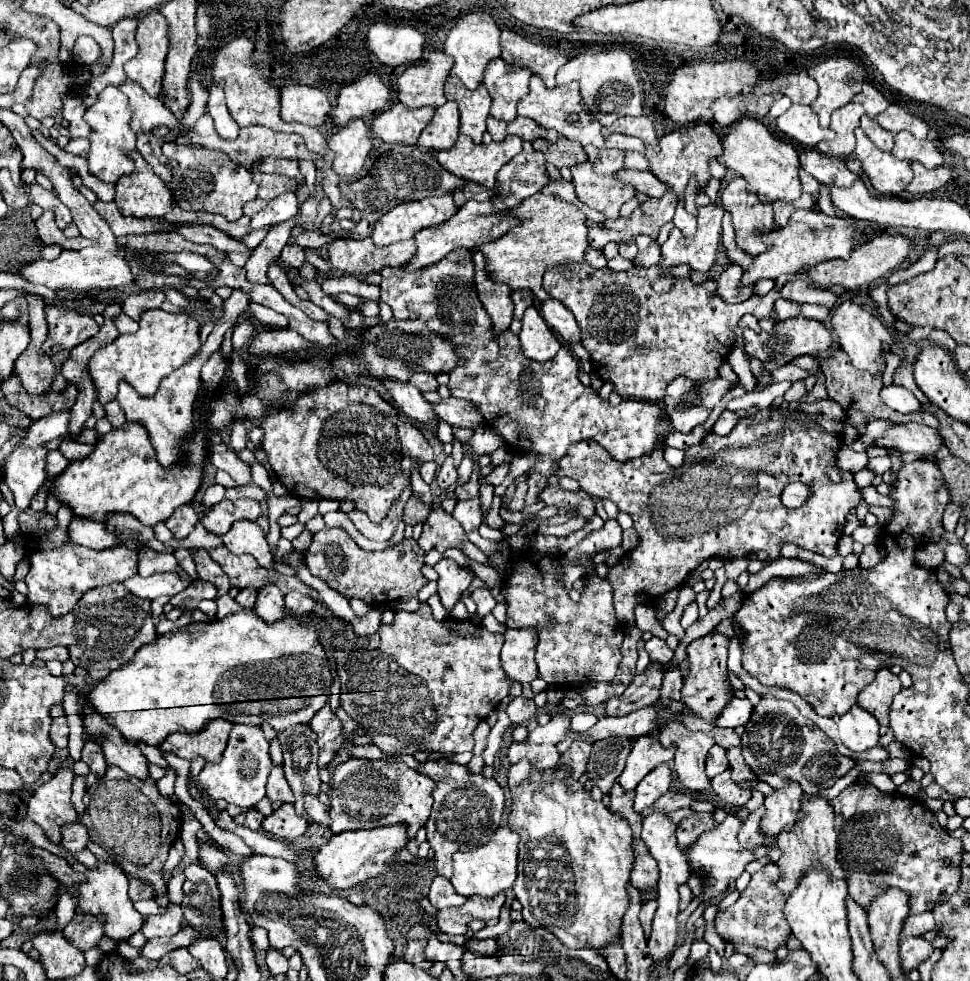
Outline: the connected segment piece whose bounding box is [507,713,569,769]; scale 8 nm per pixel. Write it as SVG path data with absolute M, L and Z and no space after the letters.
M555 713L547 725L537 725L523 743L513 743L507 749L509 763L517 763L517 759L527 759L535 765L535 769L549 769L559 763L559 751L555 745L565 739L569 729L569 715Z

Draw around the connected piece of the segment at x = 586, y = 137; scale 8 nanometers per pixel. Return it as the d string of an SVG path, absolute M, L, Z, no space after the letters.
M533 75L529 79L527 97L523 97L517 103L517 115L533 119L545 129L555 129L561 137L571 139L571 141L579 141L581 145L595 145L597 149L609 147L607 139L601 135L601 123L597 123L595 117L589 115L587 107L583 105L583 99L579 97L579 85L575 85L575 81L567 83L567 85L561 85L561 87L555 87L555 89L547 89L543 85L541 77Z

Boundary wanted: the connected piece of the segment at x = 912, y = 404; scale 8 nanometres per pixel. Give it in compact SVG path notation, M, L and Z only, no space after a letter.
M901 385L883 387L881 389L881 401L899 413L915 413L921 409L921 403L917 401L917 397Z

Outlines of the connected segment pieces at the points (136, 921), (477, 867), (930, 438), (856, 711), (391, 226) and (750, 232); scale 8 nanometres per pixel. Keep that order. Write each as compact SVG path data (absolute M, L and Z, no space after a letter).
M99 861L97 869L87 869L87 883L71 887L71 891L79 893L79 905L77 905L77 913L79 915L93 915L97 919L103 921L105 929L103 933L113 939L113 941L125 941L129 939L133 933L141 931L143 925L143 917L135 911L129 895L127 895L127 877L123 875L123 871L111 863Z
M499 827L487 843L471 851L453 853L453 875L449 881L455 893L459 895L491 897L497 891L505 891L513 887L515 877L517 877L517 833L511 831L509 827Z
M907 421L907 423L899 423L893 425L883 437L879 437L875 443L881 447L895 447L901 449L905 453L915 453L915 455L933 455L937 449L941 449L943 439L935 429L915 423L915 421Z
M855 705L839 719L839 739L851 751L867 751L879 743L879 723Z
M445 193L441 197L429 197L423 201L409 201L387 211L371 231L371 239L377 247L387 247L397 241L411 239L419 229L441 225L457 213L453 195Z
M735 177L721 193L721 205L731 213L733 217L733 227L735 227L735 241L739 245L739 249L743 249L747 255L759 255L765 245L763 241L759 241L759 235L773 231L773 211L768 208L763 210L763 207L769 207L769 204L763 204L759 201L756 193L749 193L747 185L743 181L743 177Z

